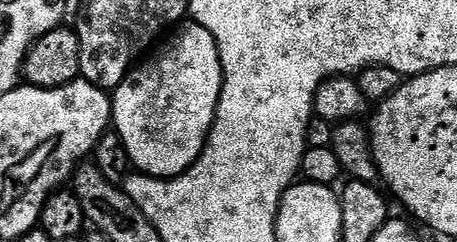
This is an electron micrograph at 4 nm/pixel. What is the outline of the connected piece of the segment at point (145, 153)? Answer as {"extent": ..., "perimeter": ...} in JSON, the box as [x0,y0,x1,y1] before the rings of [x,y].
{"extent":[111,21,221,180],"perimeter":[[[195,21],[188,25],[180,27],[181,35],[170,50],[154,53],[111,94],[112,125],[127,148],[130,163],[140,173],[158,180],[178,178],[196,164],[221,99],[221,57],[215,36]]]}

